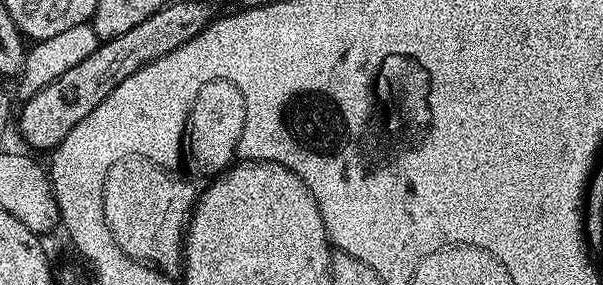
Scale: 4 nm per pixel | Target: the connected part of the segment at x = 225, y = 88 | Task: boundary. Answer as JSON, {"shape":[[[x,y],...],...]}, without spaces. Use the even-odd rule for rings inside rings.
{"shape":[[[225,79],[207,82],[189,108],[182,140],[183,162],[195,174],[214,177],[223,172],[236,155],[243,124],[246,122],[246,102],[242,91]]]}

